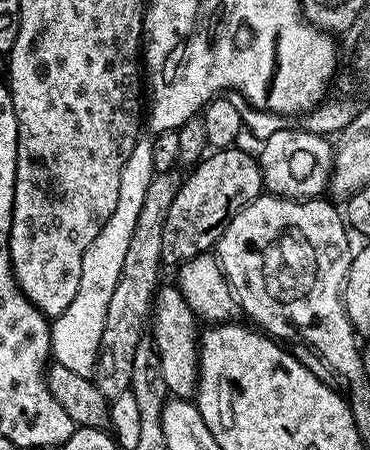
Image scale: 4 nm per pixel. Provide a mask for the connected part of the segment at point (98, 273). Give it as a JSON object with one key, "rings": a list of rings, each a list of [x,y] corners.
{"rings":[[[141,137],[135,149],[131,149],[131,157],[127,157],[127,165],[123,165],[123,174],[119,177],[119,201],[115,201],[115,213],[107,217],[107,225],[99,229],[99,237],[95,237],[95,241],[87,245],[87,253],[83,253],[79,293],[75,293],[75,301],[71,301],[71,305],[67,305],[67,309],[63,309],[63,313],[52,320],[49,333],[53,342],[52,358],[74,373],[92,376],[97,366],[103,327],[107,321],[107,305],[115,293],[115,285],[119,285],[123,257],[127,253],[127,245],[131,245],[131,235],[135,233],[135,221],[143,210],[143,200],[147,198],[147,185],[151,185],[155,174],[151,161],[152,148],[152,138]]]}

